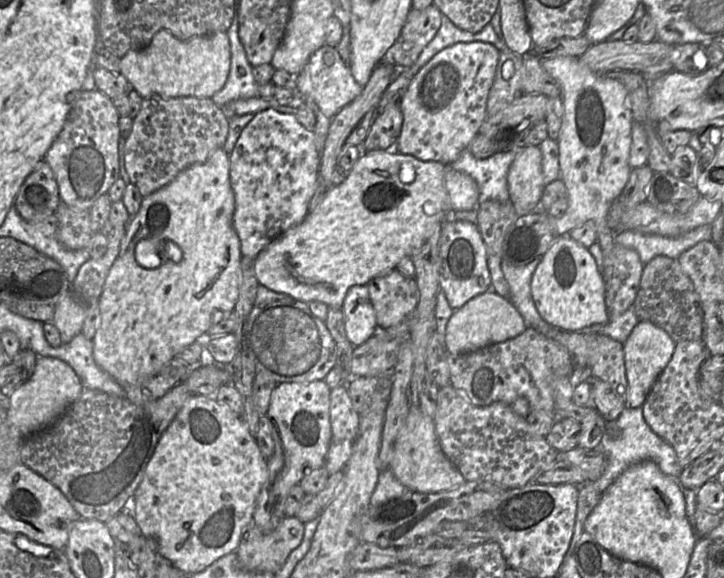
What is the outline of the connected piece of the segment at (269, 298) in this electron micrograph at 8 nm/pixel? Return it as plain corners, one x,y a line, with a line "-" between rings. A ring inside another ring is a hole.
259,284
248,319
242,326
244,352
254,361
255,372
281,383
308,384
324,380
337,364
336,344
325,322
311,312
308,304
274,292

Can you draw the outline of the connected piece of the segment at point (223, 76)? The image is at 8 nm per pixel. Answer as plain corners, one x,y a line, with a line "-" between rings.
162,29
149,45
130,50
120,58
120,73
142,98
154,94
163,98
211,98
225,85
231,67
231,46
226,32
180,40

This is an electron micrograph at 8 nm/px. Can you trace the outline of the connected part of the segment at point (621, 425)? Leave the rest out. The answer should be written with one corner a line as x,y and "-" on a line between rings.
626,406
618,419
615,420
615,425
619,431
618,435
613,436
613,433
605,432
601,442
595,448
601,451
607,459
605,470
597,480
584,484
592,483
597,492
602,495
624,470
646,460
655,462
663,473
678,479
683,468
678,463
675,449
657,435
646,423
642,407
633,408

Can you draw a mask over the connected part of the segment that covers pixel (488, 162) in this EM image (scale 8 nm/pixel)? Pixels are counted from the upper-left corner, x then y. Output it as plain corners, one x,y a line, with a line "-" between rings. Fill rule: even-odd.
513,147
509,151
496,152
485,159
474,157
469,148
466,148
455,162
446,166
465,173
476,181
479,189
479,205
488,200
505,202
510,199
508,172
523,147

